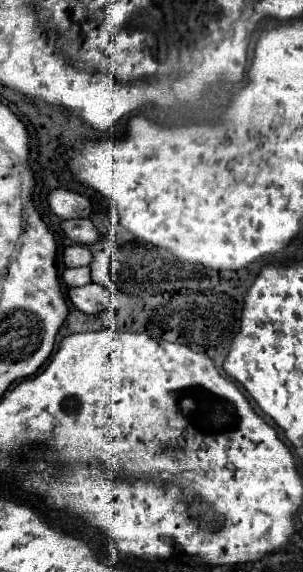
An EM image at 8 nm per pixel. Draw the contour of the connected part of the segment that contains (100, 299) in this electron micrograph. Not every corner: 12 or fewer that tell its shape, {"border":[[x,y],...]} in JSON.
{"border":[[94,282],[68,288],[68,298],[84,314],[104,312],[106,288]]}

